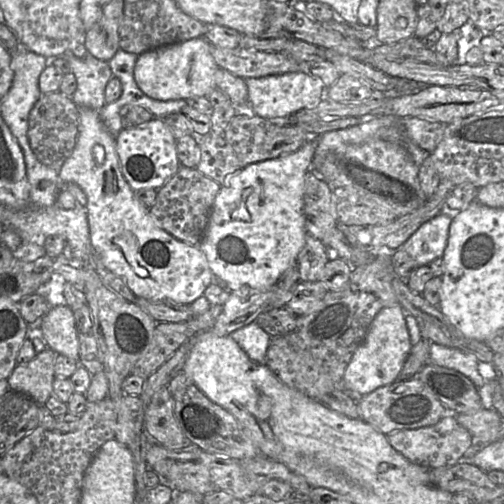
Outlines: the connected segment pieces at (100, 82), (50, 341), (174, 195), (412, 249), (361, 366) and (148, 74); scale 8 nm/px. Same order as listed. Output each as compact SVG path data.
M71 52L57 57L67 59L71 65L73 74L76 76L77 88L71 96L75 104L78 107L84 106L95 110L100 110L104 107L104 105L107 104L105 101L105 88L109 80L114 77L109 62L100 60L89 52L84 58L78 58Z
M68 305L50 308L42 318L41 331L48 348L78 361L79 341L74 311Z
M180 167L179 171L157 190L156 202L149 208L149 212L160 227L178 240L199 245L220 187L218 182L203 175L197 168Z
M441 212L422 224L399 248L405 250L417 266L429 265L442 257L447 246L450 225L456 212Z
M398 303L382 308L376 314L363 342L358 346L345 369L344 386L355 395L366 395L381 386L396 382L411 348L402 306Z
M197 37L141 53L134 68L137 85L147 96L156 100L208 97L217 88L215 73L219 67L211 54L210 45L205 37Z

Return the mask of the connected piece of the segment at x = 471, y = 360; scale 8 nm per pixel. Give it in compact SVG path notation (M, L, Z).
M434 342L430 343L428 363L456 370L468 377L477 388L485 381L478 371L475 355L464 352L459 348L447 347Z

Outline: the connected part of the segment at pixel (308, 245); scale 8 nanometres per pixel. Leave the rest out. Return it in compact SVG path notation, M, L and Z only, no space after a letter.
M307 233L305 244L297 259L299 265L299 280L321 280L324 267L328 261L327 246L321 240Z

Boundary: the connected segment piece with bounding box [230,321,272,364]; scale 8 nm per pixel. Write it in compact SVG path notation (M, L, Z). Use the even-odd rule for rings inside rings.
M255 321L235 330L230 336L258 364L265 364L267 350L272 337Z

